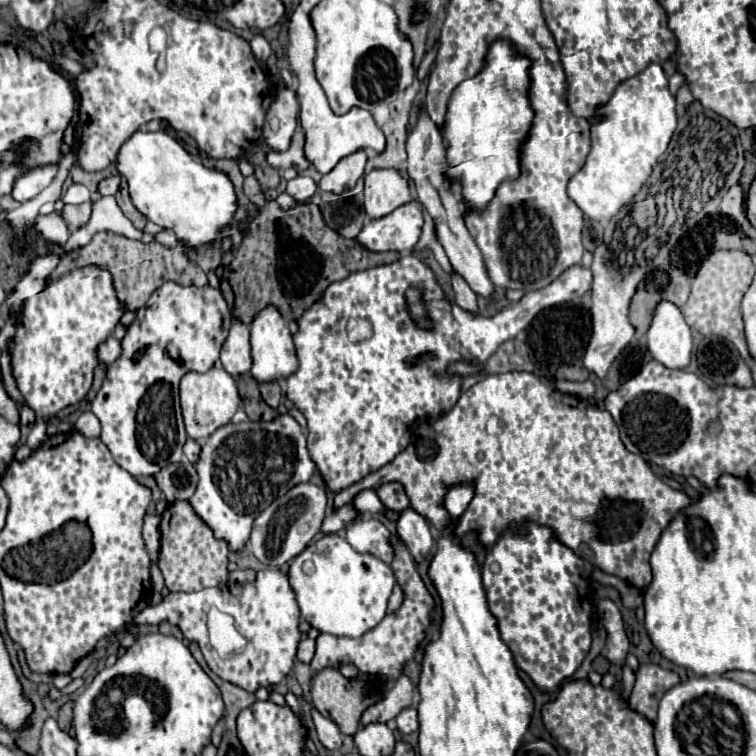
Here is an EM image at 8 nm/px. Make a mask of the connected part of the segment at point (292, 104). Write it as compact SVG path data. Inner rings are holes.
M281 88L271 108L267 110L267 120L263 124L263 138L273 150L283 152L289 148L291 136L297 128L297 114L299 114L299 106L295 98L295 90Z

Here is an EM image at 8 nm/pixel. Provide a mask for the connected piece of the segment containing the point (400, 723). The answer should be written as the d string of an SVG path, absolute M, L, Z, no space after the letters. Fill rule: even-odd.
M415 706L405 708L405 710L403 710L403 712L395 718L395 722L397 722L397 730L399 730L401 734L411 734L411 732L417 732L417 728L419 728L417 708L415 708Z

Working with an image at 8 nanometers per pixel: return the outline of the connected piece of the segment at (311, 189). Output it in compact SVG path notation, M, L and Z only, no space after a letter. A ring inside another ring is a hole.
M297 176L287 182L287 194L295 202L309 202L311 196L315 194L315 190L317 190L317 184L309 176Z

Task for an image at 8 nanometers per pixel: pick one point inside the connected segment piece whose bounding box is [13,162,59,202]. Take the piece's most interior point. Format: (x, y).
(28, 185)

